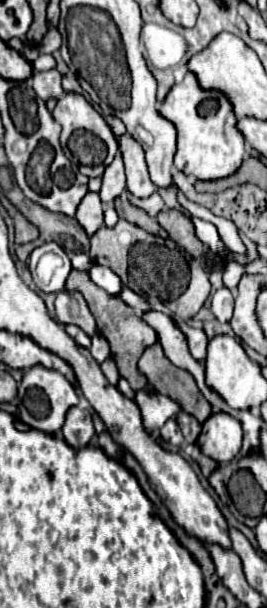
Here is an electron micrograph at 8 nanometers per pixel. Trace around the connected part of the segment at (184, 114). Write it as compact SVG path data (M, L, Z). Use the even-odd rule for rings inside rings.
M188 72L180 84L174 84L168 92L160 114L168 118L178 130L178 152L174 156L174 164L184 174L192 174L198 180L218 180L234 174L242 166L244 158L244 136L236 128L236 114L232 102L218 90L204 90L198 84L198 78ZM206 98L218 98L220 108L212 116L200 116L198 106Z

